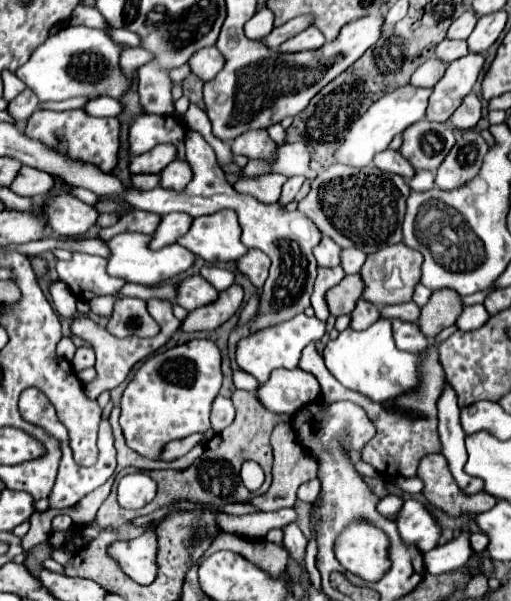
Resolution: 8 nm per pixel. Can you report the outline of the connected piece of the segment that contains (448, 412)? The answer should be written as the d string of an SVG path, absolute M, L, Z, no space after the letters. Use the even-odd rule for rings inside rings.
M450 383L444 385L436 407L440 421L438 431L442 441L442 455L448 459L454 479L466 493L482 491L480 479L472 479L470 475L464 475L464 459L468 459L468 455L464 447L464 431L460 427L460 409L456 403L456 391L452 389Z

